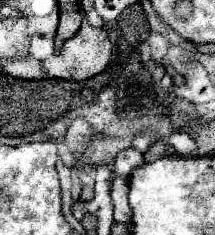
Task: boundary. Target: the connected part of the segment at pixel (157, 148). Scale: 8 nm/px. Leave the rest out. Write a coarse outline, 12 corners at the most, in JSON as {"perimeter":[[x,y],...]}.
{"perimeter":[[153,142],[145,152],[145,162],[175,156],[175,148],[165,142]]}

